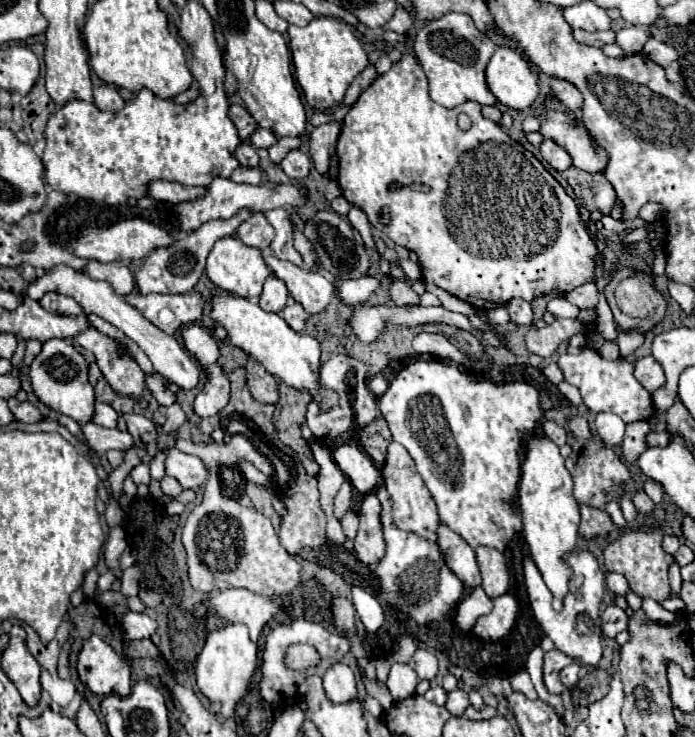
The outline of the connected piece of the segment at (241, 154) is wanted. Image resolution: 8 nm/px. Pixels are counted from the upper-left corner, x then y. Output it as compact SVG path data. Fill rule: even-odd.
M246 141L236 149L236 159L240 161L242 167L258 167L258 153L256 153L256 149L254 149L250 143L246 143Z

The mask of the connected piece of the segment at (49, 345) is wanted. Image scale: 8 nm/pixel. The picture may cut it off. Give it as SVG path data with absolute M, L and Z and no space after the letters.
M50 339L42 343L42 351L30 365L30 381L38 399L48 407L52 407L54 411L64 413L78 423L92 419L94 391L88 383L88 365L84 357L66 339Z

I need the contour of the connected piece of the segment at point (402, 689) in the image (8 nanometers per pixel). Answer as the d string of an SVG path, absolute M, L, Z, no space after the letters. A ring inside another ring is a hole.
M392 663L390 675L386 679L386 687L392 693L394 701L400 701L404 697L414 695L414 689L418 685L418 677L410 665L404 663Z

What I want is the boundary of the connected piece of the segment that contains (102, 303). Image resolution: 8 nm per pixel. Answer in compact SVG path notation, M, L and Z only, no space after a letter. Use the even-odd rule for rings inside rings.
M54 265L52 269L44 271L42 277L36 277L32 283L28 283L28 289L26 289L26 295L32 297L32 299L40 299L44 293L50 293L50 291L56 291L56 293L62 293L62 295L68 295L72 299L76 299L82 309L86 313L96 313L100 315L102 319L106 319L108 323L112 323L114 327L118 327L126 337L130 337L134 343L138 343L138 347L148 355L148 359L152 361L154 369L164 375L168 381L176 383L178 387L182 389L192 389L198 385L198 375L200 375L200 367L196 365L194 357L182 347L182 343L178 339L174 339L172 335L160 331L154 323L150 323L136 307L132 307L130 303L126 303L126 299L122 295L118 295L112 285L108 281L96 281L96 279L90 279L84 271L76 271L68 265Z

